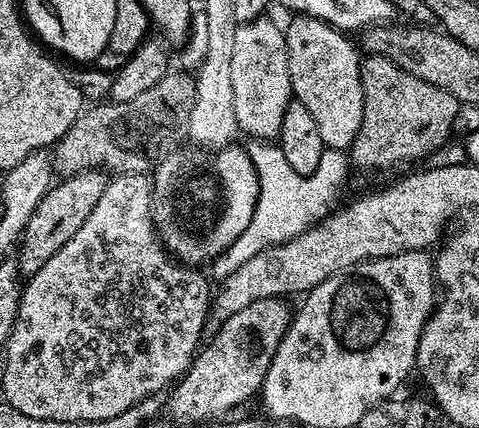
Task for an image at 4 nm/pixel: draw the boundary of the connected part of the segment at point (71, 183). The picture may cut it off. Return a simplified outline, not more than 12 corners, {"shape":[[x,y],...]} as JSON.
{"shape":[[103,170],[53,182],[18,244],[38,273],[106,193]]}

